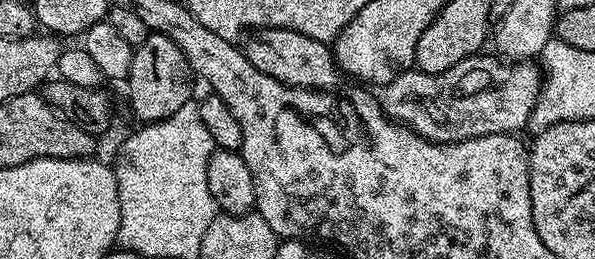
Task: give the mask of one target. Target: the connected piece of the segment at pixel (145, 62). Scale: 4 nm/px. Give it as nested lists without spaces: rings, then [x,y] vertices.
[[[151,32],[150,37],[139,48],[134,49],[132,70],[128,77],[130,108],[142,122],[168,118],[176,114],[180,106],[191,103],[194,80],[196,81],[196,73],[190,67],[188,58],[184,58],[180,46],[176,46],[176,42],[172,42],[172,38],[164,34]]]

